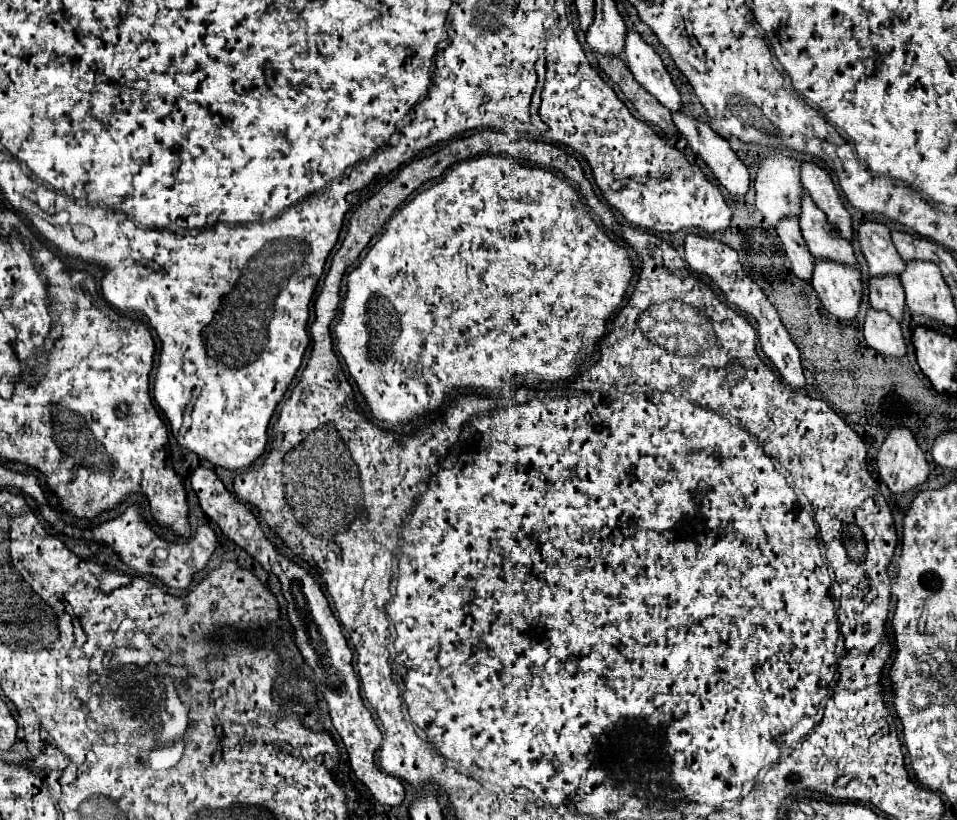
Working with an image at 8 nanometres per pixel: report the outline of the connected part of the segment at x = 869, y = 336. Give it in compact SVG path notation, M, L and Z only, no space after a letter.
M872 308L868 310L864 322L864 338L868 346L882 356L892 356L892 358L906 356L902 328L898 322L894 322L892 316L886 316L884 312L872 312Z

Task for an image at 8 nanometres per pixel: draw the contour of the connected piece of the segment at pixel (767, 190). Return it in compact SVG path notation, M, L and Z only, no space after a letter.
M774 154L770 158L766 158L760 164L756 182L756 208L764 214L766 222L770 222L772 226L776 226L782 218L786 216L800 216L800 198L804 192L804 186L800 182L800 162L792 160L784 154Z

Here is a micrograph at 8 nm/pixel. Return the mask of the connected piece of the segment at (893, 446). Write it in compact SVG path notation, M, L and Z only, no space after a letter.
M892 428L886 436L876 466L880 480L892 494L904 494L924 484L930 474L930 464L908 428Z

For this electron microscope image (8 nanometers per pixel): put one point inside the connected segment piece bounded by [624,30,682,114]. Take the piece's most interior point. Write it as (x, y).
(644, 63)

